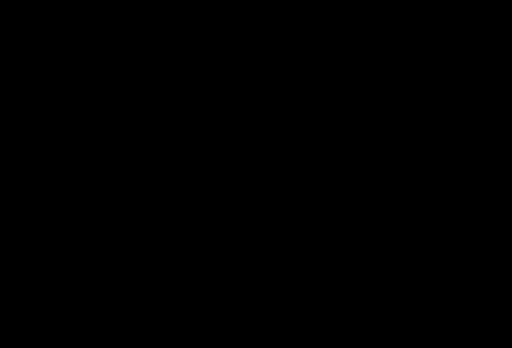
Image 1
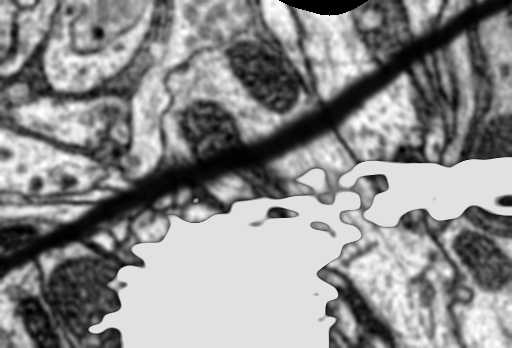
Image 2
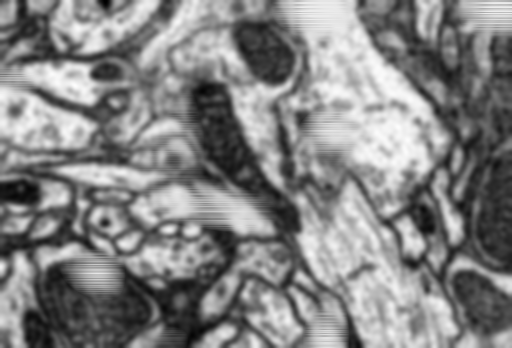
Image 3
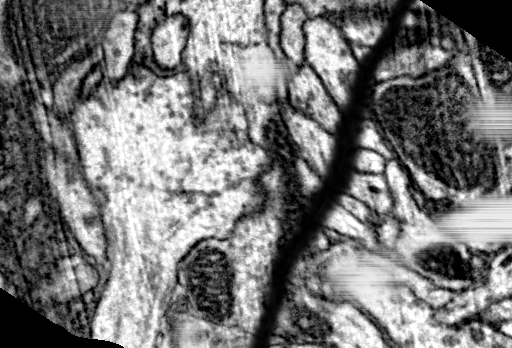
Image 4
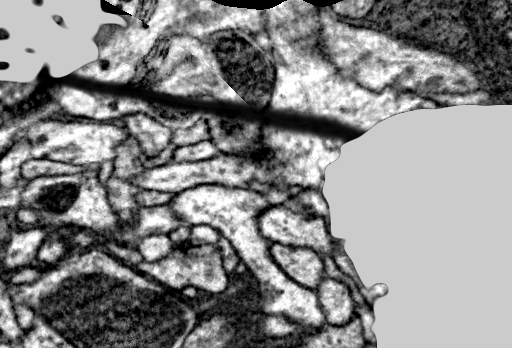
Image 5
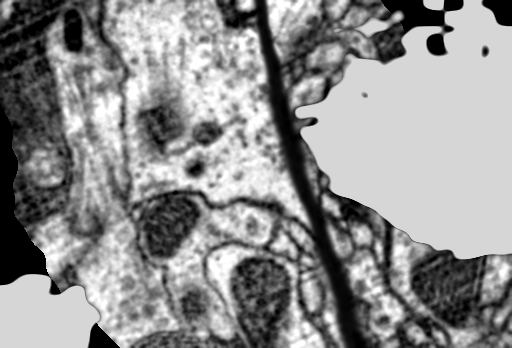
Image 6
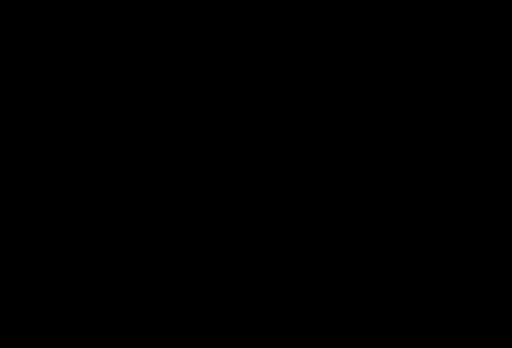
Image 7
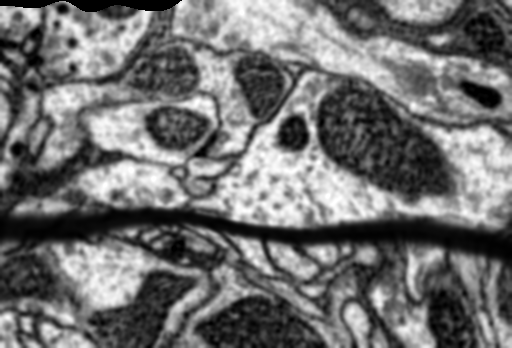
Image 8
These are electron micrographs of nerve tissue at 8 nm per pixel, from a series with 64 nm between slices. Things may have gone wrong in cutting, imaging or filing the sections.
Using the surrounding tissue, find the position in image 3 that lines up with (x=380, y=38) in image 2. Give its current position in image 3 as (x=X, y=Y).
(x=380, y=24)

